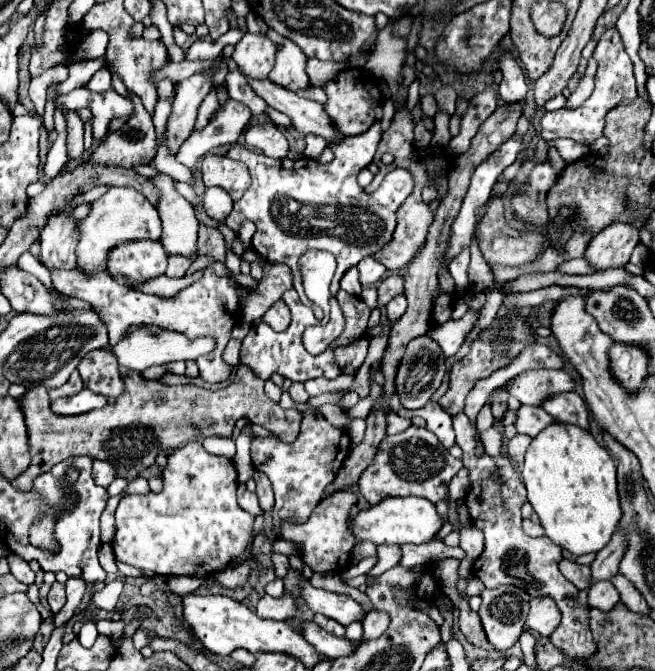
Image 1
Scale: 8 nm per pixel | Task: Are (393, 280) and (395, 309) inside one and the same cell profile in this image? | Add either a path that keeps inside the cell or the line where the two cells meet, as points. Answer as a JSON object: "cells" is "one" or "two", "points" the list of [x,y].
{"cells":"two","points":[[385,306],[390,301],[392,301],[394,297],[404,294]]}

